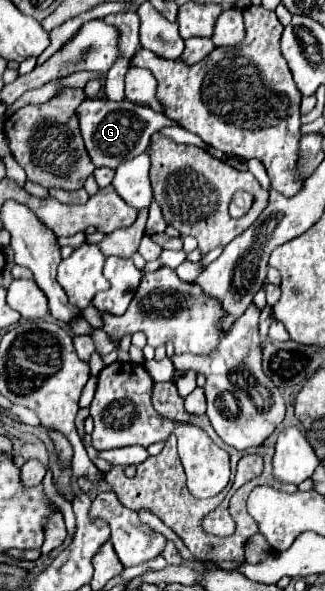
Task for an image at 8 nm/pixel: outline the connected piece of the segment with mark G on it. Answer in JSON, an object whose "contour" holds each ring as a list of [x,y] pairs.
{"contour":[[[87,98],[79,106],[77,114],[79,114],[81,134],[83,134],[87,152],[91,154],[91,160],[95,162],[97,168],[101,168],[101,166],[117,168],[121,162],[139,156],[147,148],[153,132],[161,130],[163,126],[175,126],[177,124],[175,120],[167,118],[165,114],[153,112],[153,110],[143,108],[139,104],[133,104],[129,100],[113,102],[107,98],[95,98],[95,100]]]}

